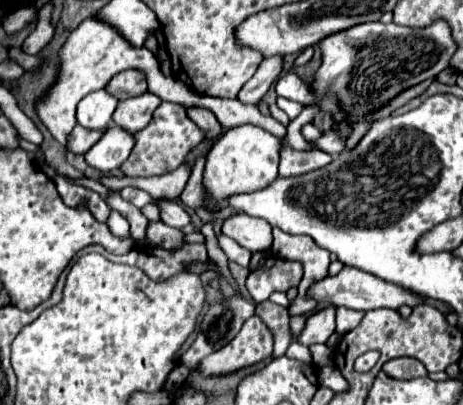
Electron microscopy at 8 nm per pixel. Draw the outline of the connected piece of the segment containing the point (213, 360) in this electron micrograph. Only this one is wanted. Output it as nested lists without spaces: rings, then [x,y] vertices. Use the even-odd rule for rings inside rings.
[[[251,316],[241,332],[221,350],[205,356],[195,372],[201,376],[225,376],[241,368],[259,364],[273,352],[273,334],[259,316]]]

